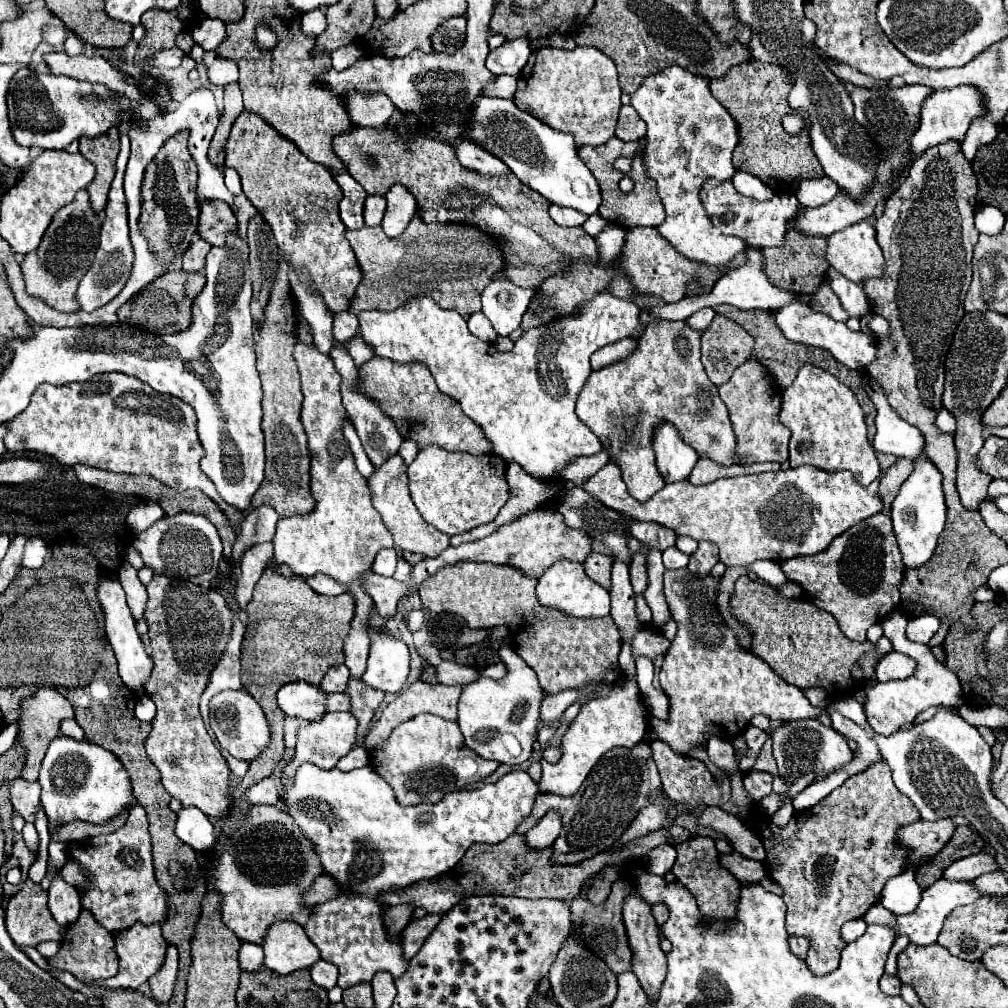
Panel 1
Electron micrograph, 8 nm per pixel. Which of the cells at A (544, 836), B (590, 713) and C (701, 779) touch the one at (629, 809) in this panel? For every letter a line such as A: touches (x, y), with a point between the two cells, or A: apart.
A: touches (543, 816)
B: touches (590, 771)
C: touches (657, 768)

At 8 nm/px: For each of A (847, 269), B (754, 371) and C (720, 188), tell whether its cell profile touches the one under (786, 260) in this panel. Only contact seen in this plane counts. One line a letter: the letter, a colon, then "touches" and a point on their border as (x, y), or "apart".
A: touches (825, 254)
B: apart
C: touches (777, 246)

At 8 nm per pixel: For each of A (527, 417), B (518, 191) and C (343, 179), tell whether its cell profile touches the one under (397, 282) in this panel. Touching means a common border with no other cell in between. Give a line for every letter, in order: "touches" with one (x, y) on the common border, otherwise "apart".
A: touches (411, 298)
B: touches (472, 226)
C: touches (355, 229)

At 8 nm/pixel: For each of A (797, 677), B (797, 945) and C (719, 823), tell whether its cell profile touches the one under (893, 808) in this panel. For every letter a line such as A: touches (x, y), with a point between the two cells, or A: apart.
A: apart
B: touches (808, 942)
C: touches (760, 840)

